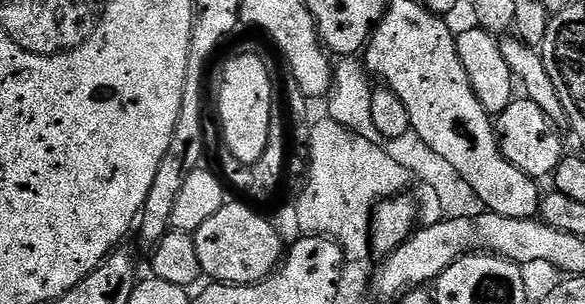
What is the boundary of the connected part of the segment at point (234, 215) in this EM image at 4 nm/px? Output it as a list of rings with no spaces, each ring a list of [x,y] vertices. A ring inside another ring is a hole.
[[[227,203],[223,205],[204,227],[200,227],[192,235],[196,243],[196,255],[200,259],[200,267],[203,274],[211,282],[223,285],[255,285],[258,281],[265,281],[275,269],[278,268],[284,257],[284,245],[282,249],[282,237],[278,234],[278,229],[266,217],[261,217],[254,209],[249,209],[246,205],[233,205]]]

